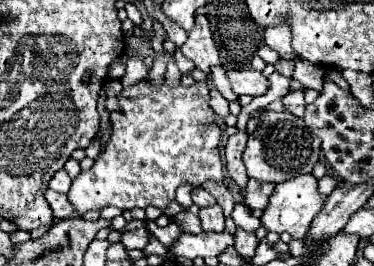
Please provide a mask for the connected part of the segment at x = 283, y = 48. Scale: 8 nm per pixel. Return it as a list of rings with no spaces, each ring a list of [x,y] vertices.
[[[289,16],[283,22],[269,26],[265,30],[265,44],[273,48],[281,58],[293,60],[297,56],[297,52],[291,46],[291,18]]]

